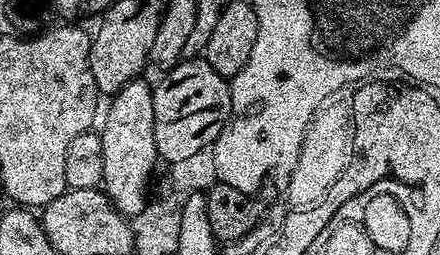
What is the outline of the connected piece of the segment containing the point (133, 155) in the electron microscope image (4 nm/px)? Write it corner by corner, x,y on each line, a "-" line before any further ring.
137,78
125,86
122,91
115,93
108,104
108,113
103,113
102,124
99,129
100,141
102,142
102,174
104,182
102,190
112,200
123,216
136,217
150,203
148,196
148,183
152,180
152,171
158,165
156,155
156,143
154,142
154,98
152,97
153,85
147,84
144,78

